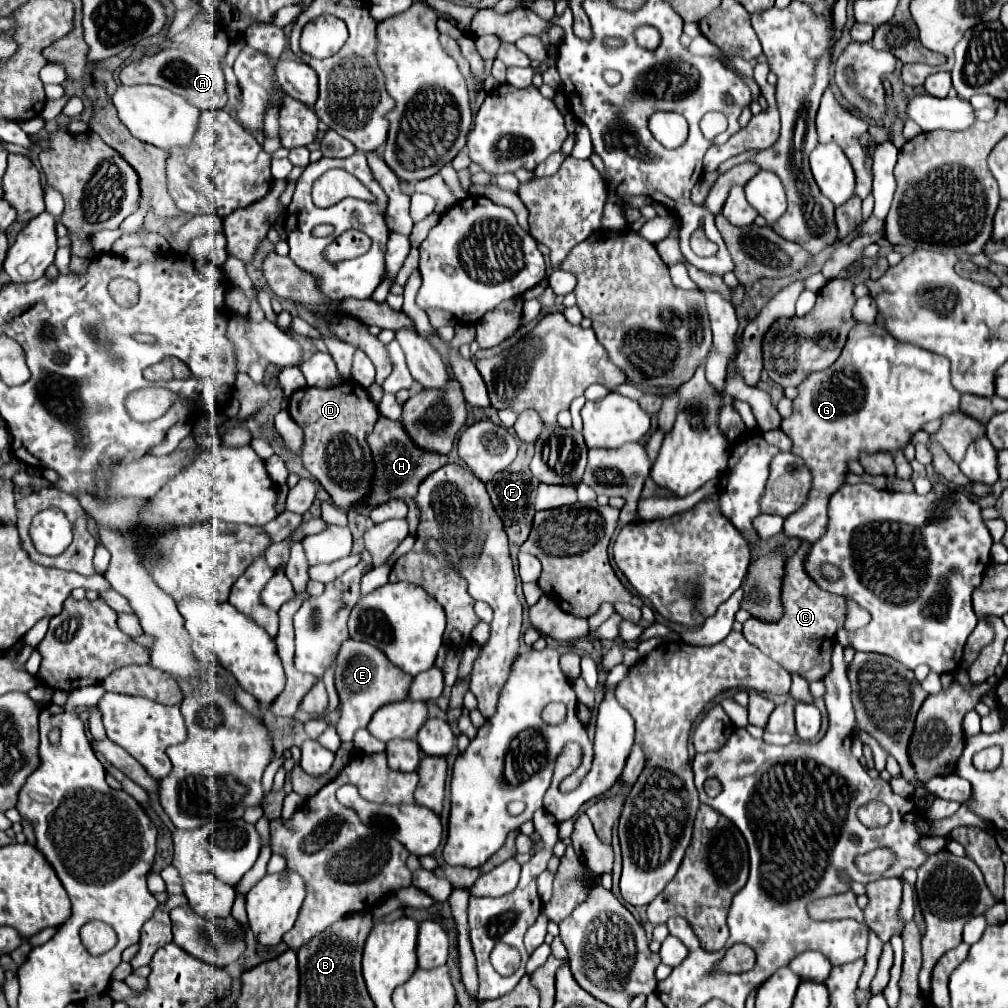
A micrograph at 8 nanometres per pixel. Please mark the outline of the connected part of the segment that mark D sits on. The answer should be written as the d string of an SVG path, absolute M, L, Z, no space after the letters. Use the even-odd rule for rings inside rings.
M346 381L328 389L304 387L290 395L288 413L304 429L302 463L328 491L334 505L344 511L354 511L356 505L366 503L376 473L366 435L378 421L378 407L368 391L356 381Z

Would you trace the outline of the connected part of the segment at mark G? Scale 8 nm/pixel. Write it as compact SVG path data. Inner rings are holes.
M858 323L848 335L848 341L840 359L828 371L822 371L804 379L804 383L798 387L798 399L794 401L792 417L784 419L780 425L782 431L794 443L792 453L804 459L804 463L810 467L814 477L808 501L804 503L804 507L796 511L796 515L784 521L786 539L796 537L808 543L816 543L820 535L826 533L829 499L832 493L836 493L838 487L844 483L848 459L858 459L860 451L894 453L896 449L904 447L924 423L956 411L960 407L960 397L962 393L956 391L950 381L950 361L946 357L920 349L912 343L898 341L884 327Z

